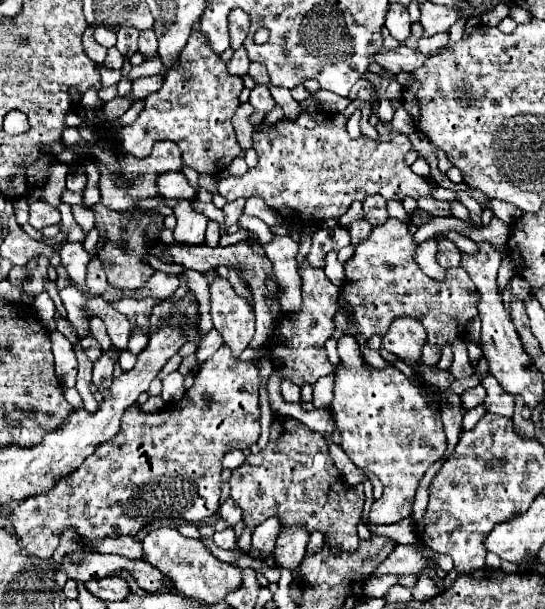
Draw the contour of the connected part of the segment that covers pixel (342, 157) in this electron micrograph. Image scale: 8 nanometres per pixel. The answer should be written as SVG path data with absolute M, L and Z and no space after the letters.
M302 111L296 121L282 119L268 131L254 133L254 149L258 151L258 165L248 169L242 177L228 177L218 181L218 191L226 201L236 201L238 197L262 197L268 207L272 207L280 219L284 221L302 221L308 225L324 223L330 217L342 217L354 201L362 201L370 195L382 195L386 199L412 197L414 201L432 195L432 189L438 185L432 177L416 175L404 161L408 151L412 149L406 135L398 135L388 143L376 143L374 139L362 135L358 139L350 139L346 133L348 117L344 113L318 111L308 113Z

